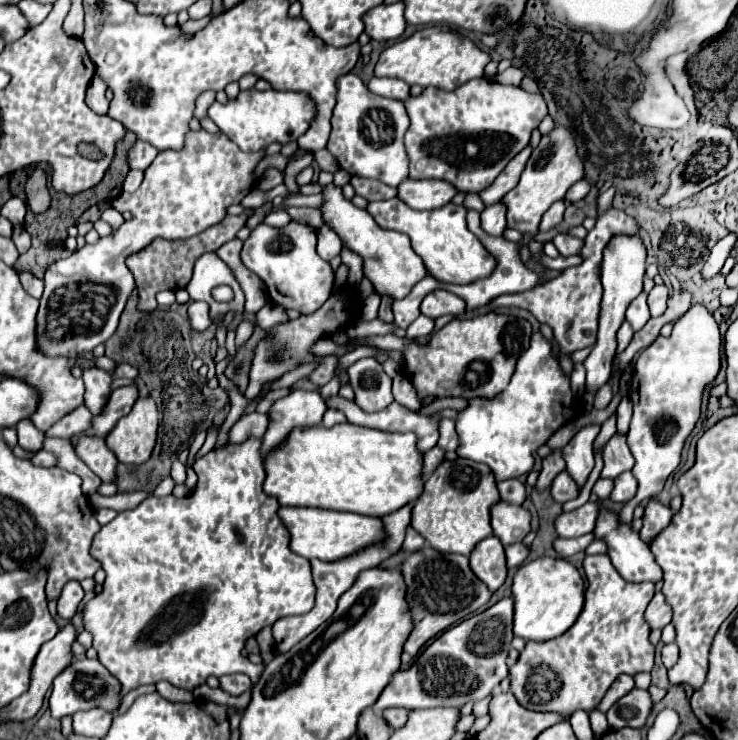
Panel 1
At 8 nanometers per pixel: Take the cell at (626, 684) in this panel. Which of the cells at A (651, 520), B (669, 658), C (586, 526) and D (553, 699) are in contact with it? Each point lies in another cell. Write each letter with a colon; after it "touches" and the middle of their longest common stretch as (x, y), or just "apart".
A: apart
B: apart
C: apart
D: touches (611, 685)

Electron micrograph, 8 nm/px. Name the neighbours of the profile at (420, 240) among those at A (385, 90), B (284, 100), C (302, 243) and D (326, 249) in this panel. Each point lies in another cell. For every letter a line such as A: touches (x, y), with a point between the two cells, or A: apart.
A: apart
B: apart
C: apart
D: apart

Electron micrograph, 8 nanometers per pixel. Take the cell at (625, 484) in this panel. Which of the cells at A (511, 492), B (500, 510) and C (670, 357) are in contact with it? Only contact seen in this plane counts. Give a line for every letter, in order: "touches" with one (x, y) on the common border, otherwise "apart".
A: apart
B: apart
C: touches (636, 488)

